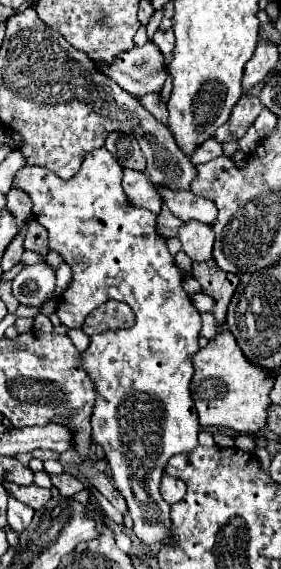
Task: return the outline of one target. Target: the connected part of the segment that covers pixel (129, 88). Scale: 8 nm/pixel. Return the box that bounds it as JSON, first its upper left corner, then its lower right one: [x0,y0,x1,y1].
[101,42,167,98]

